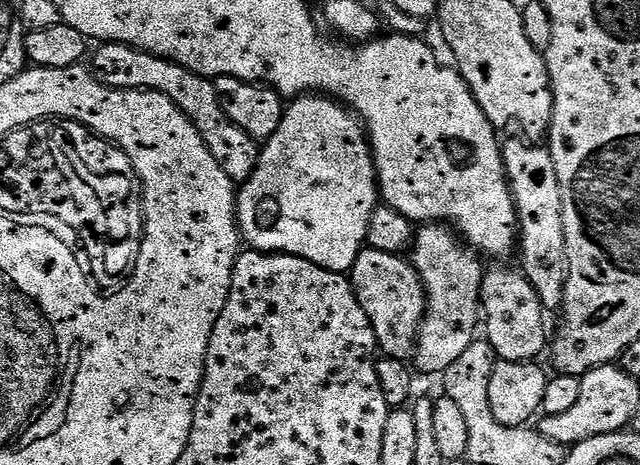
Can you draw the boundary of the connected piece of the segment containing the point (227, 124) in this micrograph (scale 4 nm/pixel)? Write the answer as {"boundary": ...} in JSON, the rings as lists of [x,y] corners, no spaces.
{"boundary":[[[102,42],[95,48],[98,49],[95,52],[93,49],[92,52],[92,71],[97,80],[104,82],[104,86],[120,90],[142,88],[146,92],[163,92],[168,98],[172,98],[172,102],[176,102],[179,113],[194,123],[200,138],[204,138],[208,150],[212,150],[212,158],[220,162],[220,170],[224,170],[224,174],[228,174],[235,185],[241,186],[248,178],[252,178],[252,170],[256,170],[260,151],[259,141],[244,134],[244,130],[240,130],[240,126],[236,126],[236,122],[232,122],[228,114],[224,114],[213,79],[196,74],[168,58],[127,44]]]}

